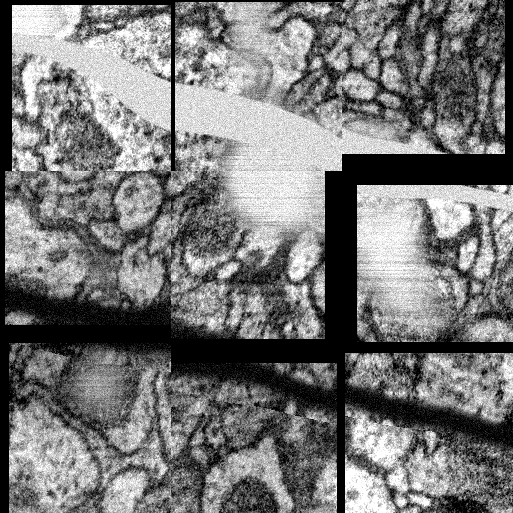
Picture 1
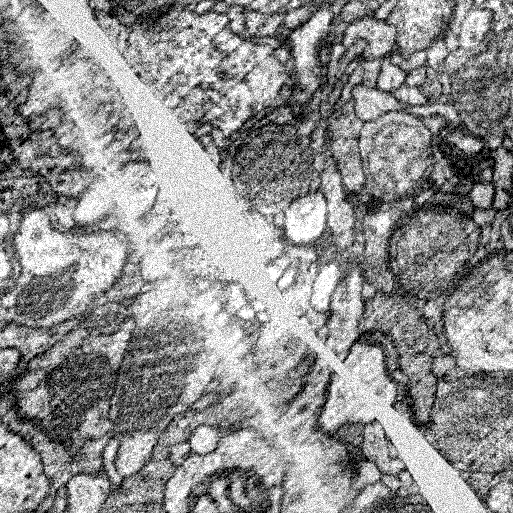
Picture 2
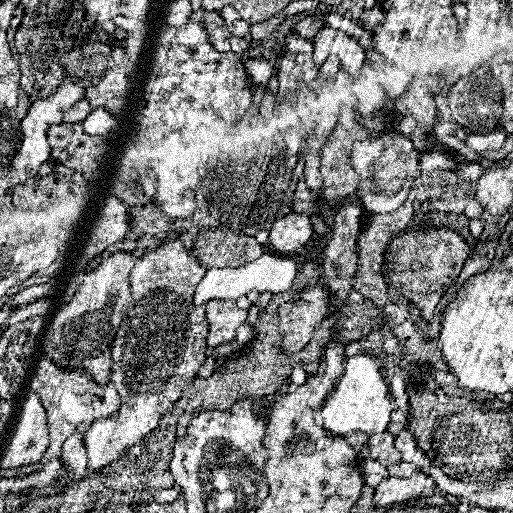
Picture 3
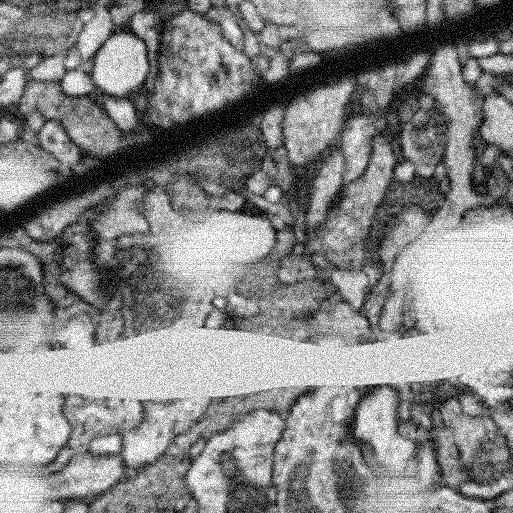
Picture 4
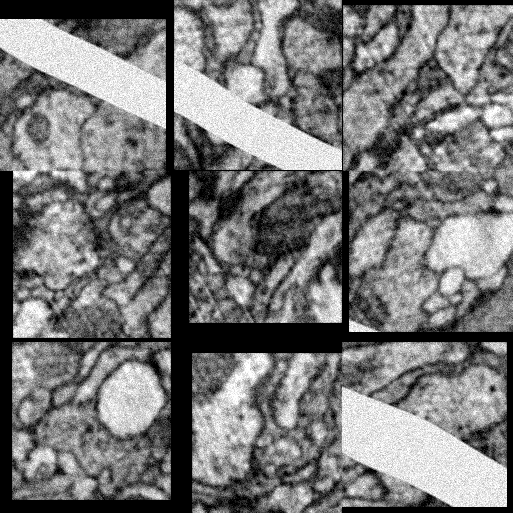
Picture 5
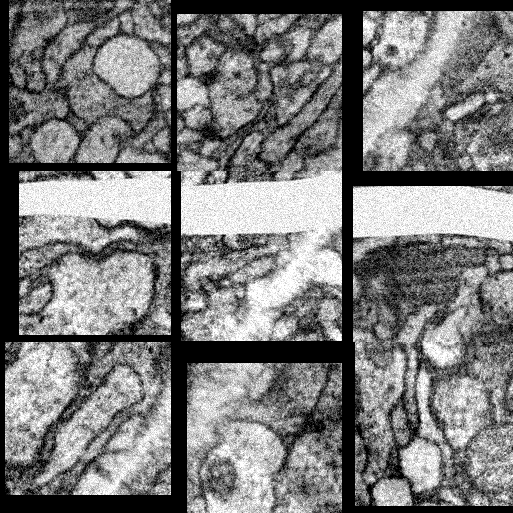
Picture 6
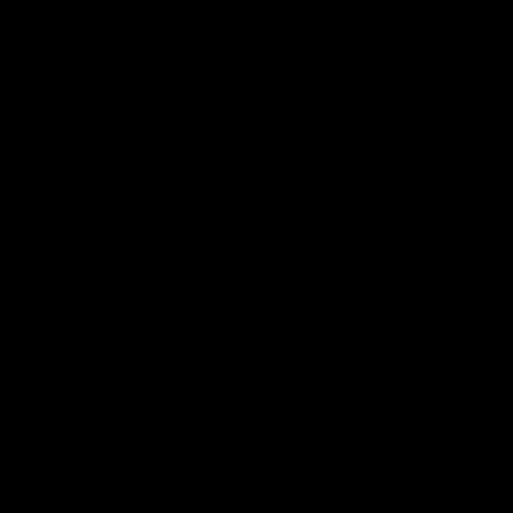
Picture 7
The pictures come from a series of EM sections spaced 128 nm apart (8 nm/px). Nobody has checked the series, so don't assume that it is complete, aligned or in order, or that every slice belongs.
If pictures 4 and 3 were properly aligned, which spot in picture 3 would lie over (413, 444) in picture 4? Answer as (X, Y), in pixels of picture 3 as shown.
(400, 429)

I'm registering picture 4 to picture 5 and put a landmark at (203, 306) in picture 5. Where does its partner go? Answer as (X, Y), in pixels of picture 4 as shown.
(306, 299)

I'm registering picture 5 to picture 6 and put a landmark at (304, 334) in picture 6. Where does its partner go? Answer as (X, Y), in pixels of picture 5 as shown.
(495, 300)

